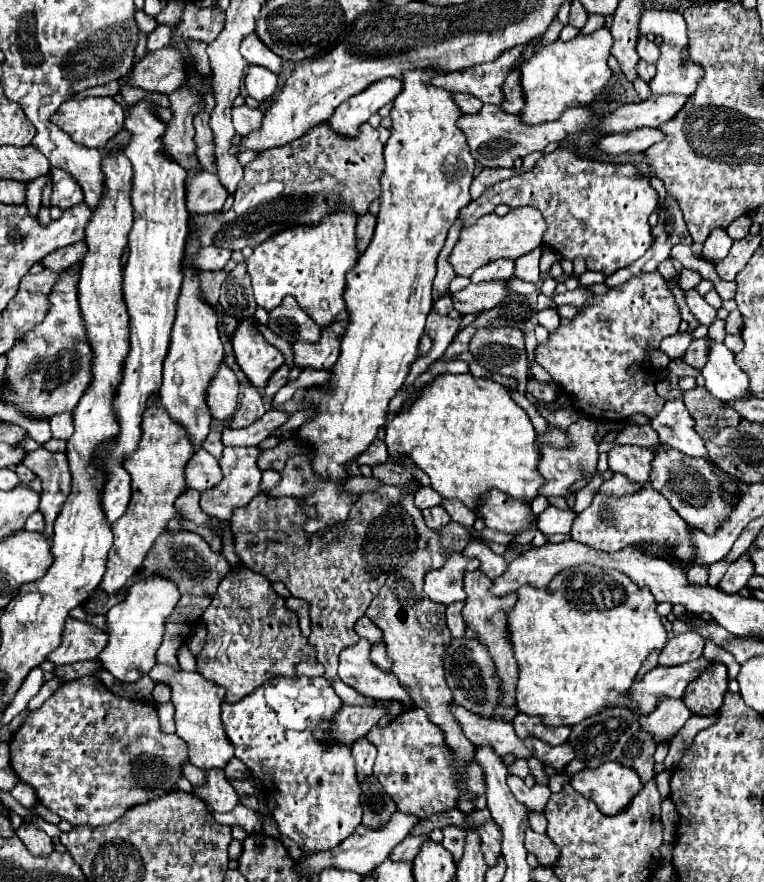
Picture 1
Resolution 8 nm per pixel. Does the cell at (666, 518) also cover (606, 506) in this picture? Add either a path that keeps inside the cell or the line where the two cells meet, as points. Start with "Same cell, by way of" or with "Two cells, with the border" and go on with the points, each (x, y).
Same cell, by way of (652, 515)

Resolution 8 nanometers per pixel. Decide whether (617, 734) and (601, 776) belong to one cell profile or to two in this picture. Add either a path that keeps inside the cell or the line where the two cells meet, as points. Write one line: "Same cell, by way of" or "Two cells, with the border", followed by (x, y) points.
Two cells, with the border (586, 768), (595, 769), (608, 761), (613, 761), (620, 763), (620, 765), (631, 767), (640, 776), (643, 784)

